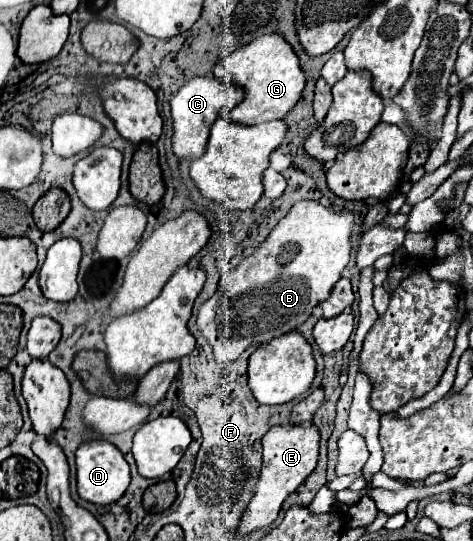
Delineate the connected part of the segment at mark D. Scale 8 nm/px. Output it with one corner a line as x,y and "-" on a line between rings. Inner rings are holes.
104,439
84,441
76,451
76,473
78,473
78,495
96,505
114,503
124,495
130,483
130,467
116,445

